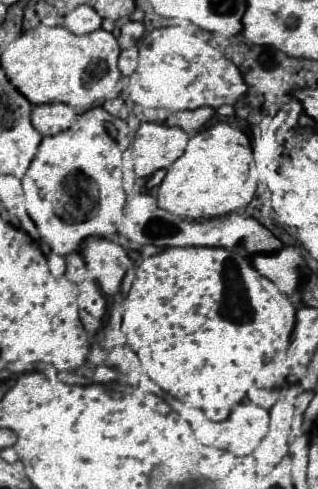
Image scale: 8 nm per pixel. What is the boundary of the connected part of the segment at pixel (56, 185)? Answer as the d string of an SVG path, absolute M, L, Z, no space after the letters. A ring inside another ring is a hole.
M100 106L84 110L68 130L42 138L36 156L22 178L22 194L28 214L32 216L40 236L50 244L54 254L74 252L84 238L94 234L112 236L118 230L124 196L122 156L128 146L130 128L126 120L114 120L114 116L110 116ZM104 122L116 124L120 130L118 140L112 140L106 134ZM68 180L80 180L80 198L78 190Z

